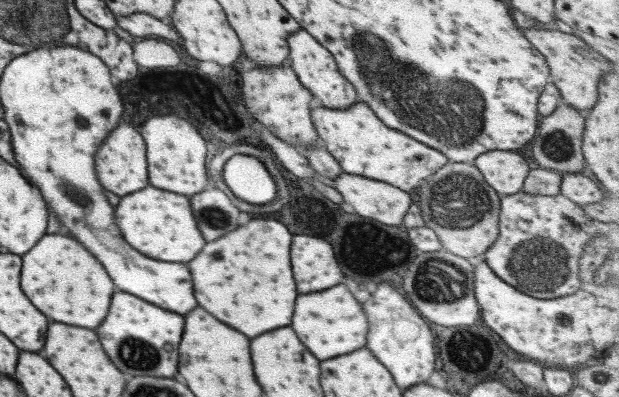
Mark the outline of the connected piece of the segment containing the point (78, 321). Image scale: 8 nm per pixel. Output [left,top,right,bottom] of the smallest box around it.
[21,234,113,328]

